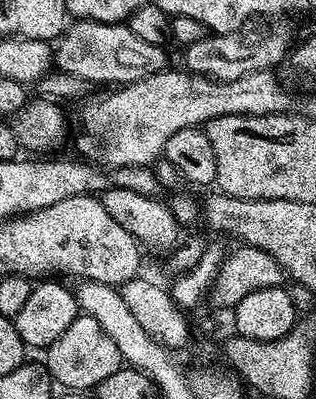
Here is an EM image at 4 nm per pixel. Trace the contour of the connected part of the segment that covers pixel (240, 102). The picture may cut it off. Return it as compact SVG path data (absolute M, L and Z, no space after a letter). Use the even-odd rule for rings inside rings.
M165 69L160 72L156 72L154 75L150 75L148 78L135 83L127 83L119 86L117 89L102 89L97 93L91 94L89 98L81 104L82 107L82 127L86 130L86 135L90 139L95 139L98 142L98 147L102 150L102 155L108 161L110 167L135 167L137 165L150 165L155 161L153 159L161 160L163 158L166 146L168 145L168 137L172 137L172 133L180 133L180 129L185 127L202 127L205 124L212 122L216 117L222 117L224 115L280 115L291 110L290 107L290 95L282 88L280 80L274 76L273 70L254 71L248 73L244 77L236 77L232 81L219 81L211 79L205 75L196 75L189 70L181 69L182 71L172 71L172 69Z

